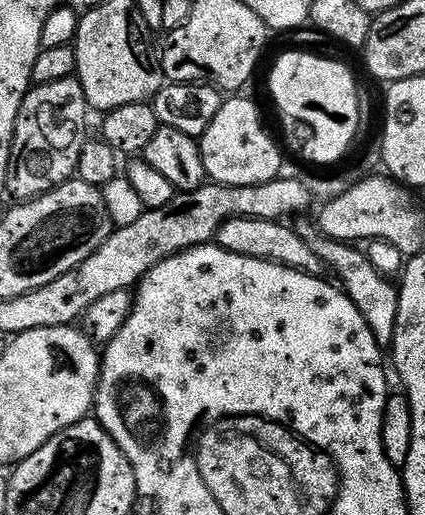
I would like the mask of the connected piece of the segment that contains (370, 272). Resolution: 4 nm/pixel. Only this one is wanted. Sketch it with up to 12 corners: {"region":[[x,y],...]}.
{"region":[[314,241],[380,345],[395,333],[399,290],[347,242]]}

